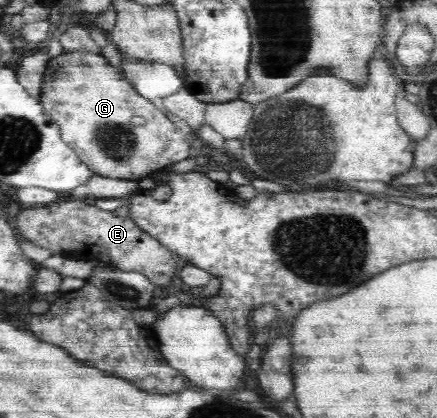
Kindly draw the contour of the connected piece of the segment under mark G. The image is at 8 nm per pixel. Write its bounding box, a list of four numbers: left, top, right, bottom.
[39,51,191,180]

